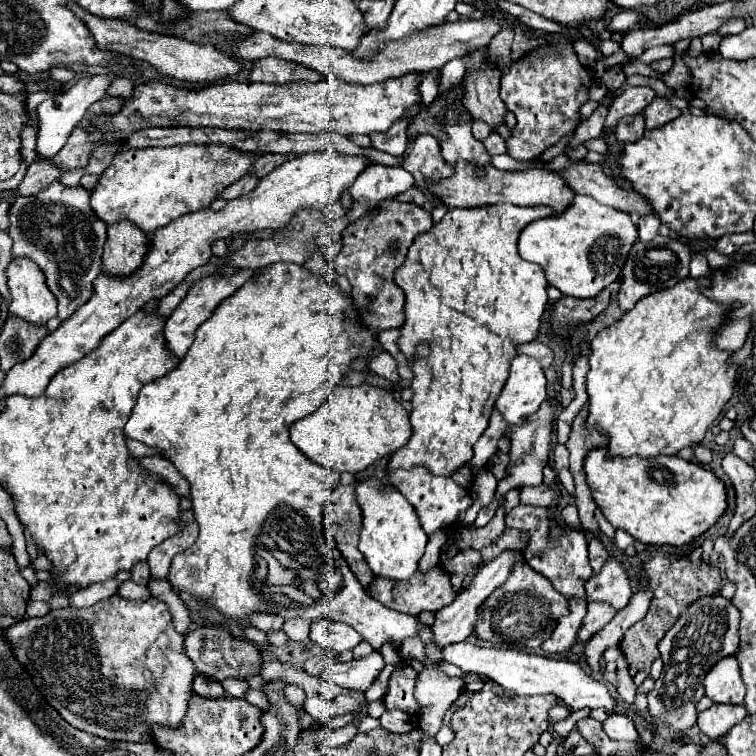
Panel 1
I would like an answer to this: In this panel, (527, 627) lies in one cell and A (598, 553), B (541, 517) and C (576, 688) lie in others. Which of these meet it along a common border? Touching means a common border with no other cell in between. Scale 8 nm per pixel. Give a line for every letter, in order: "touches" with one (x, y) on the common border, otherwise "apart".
A: apart
B: touches (545, 577)
C: touches (494, 646)

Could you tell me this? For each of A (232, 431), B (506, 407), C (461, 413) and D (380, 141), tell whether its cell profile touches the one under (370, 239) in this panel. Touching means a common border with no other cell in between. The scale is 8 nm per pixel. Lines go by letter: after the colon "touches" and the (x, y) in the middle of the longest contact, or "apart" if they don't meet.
A: touches (360, 317)
B: apart
C: touches (400, 268)
D: apart

